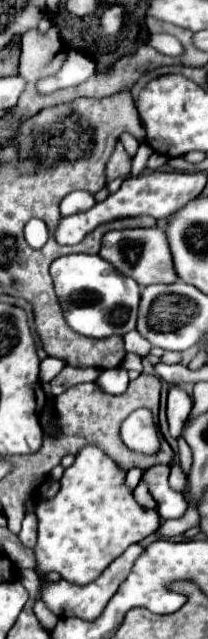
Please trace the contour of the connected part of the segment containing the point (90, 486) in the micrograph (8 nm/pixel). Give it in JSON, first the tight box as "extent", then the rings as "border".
{"extent":[33,446,159,584],"border":[[[85,446],[75,462],[63,472],[61,476],[61,490],[51,500],[39,500],[35,514],[39,518],[39,536],[33,548],[35,552],[35,570],[37,574],[57,572],[63,580],[71,584],[89,584],[93,582],[119,554],[125,552],[127,546],[143,540],[145,536],[153,534],[159,528],[159,514],[157,510],[145,510],[135,500],[133,494],[123,486],[125,472],[117,468],[117,464],[105,456],[95,446]]]}

